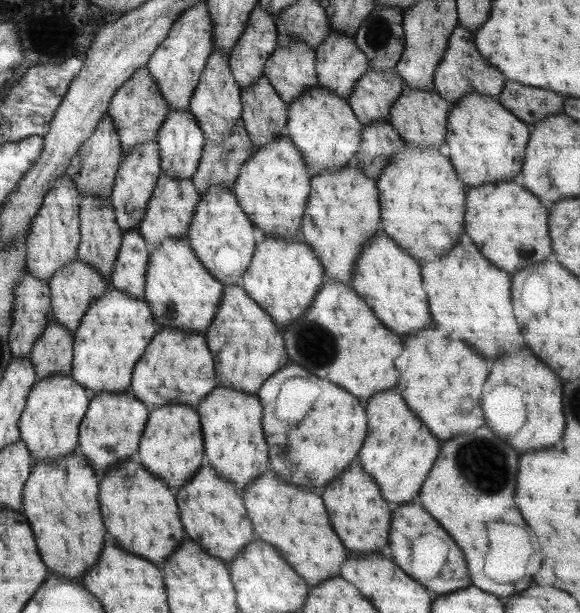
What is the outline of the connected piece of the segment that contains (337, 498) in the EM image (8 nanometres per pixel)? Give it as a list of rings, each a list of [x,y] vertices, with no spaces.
[[[352,464],[338,478],[332,479],[332,482],[324,488],[320,498],[324,500],[332,530],[336,532],[336,536],[340,538],[346,550],[356,554],[387,552],[393,507],[382,499],[372,476],[368,476],[358,464]]]

